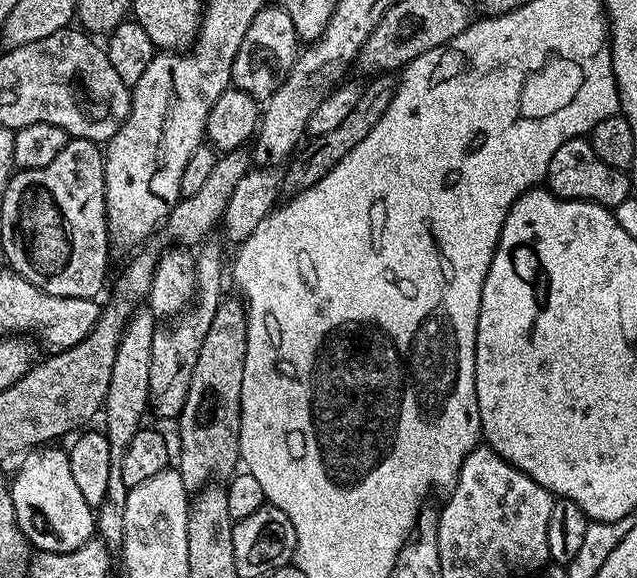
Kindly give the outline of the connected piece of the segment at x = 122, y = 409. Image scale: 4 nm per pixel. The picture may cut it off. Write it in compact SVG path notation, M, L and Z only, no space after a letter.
M149 311L135 312L126 324L120 343L116 347L116 363L112 363L112 383L108 383L108 395L104 406L106 417L105 432L112 447L112 475L108 477L108 495L104 503L96 509L96 533L111 547L121 546L124 539L124 503L126 502L126 484L124 475L120 475L120 465L132 435L143 428L142 416L148 413L150 388L148 378L152 364L152 335L156 328L156 318Z

